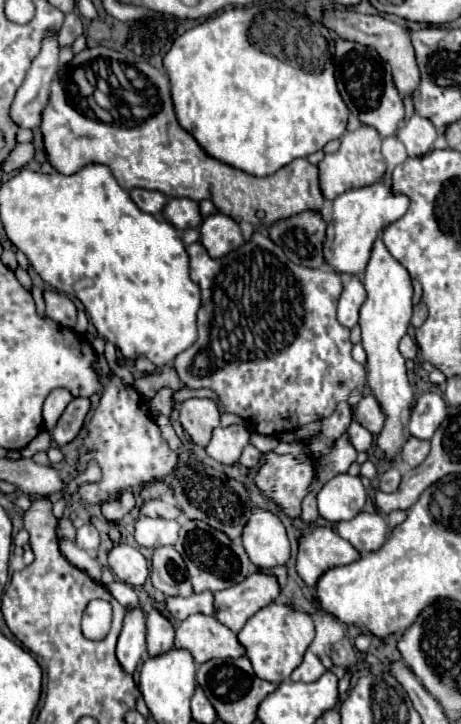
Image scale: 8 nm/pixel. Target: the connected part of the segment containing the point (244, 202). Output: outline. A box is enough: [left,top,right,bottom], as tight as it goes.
[42,62,324,228]

